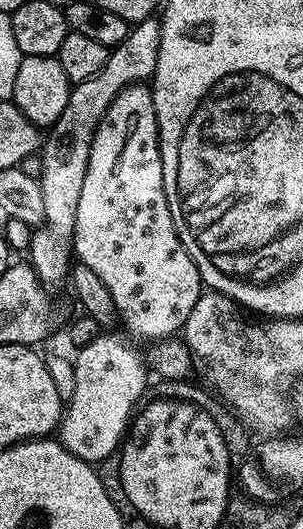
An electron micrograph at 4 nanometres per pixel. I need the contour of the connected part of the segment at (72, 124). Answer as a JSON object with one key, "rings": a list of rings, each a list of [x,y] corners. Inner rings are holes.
{"rings":[[[156,16],[138,21],[130,28],[127,39],[121,45],[110,48],[107,63],[91,79],[78,81],[69,90],[67,107],[54,125],[48,126],[47,136],[39,150],[41,159],[41,190],[43,191],[44,225],[32,230],[27,248],[28,264],[33,266],[37,281],[46,294],[54,295],[66,288],[70,280],[71,254],[75,211],[79,211],[79,195],[83,192],[83,178],[87,176],[87,163],[91,155],[91,143],[97,125],[103,119],[107,107],[128,85],[148,82],[159,59],[161,23]]]}

